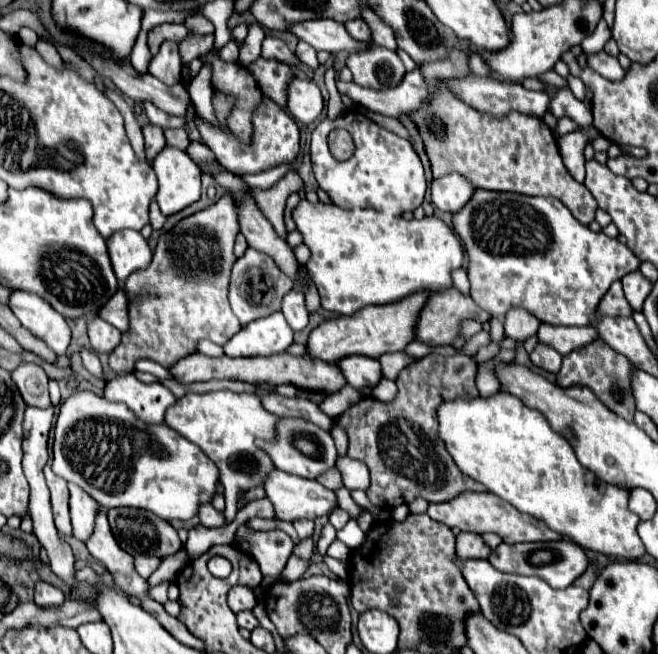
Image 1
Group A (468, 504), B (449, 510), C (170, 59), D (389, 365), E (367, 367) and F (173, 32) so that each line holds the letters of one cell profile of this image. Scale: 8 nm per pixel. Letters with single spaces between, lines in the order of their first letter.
A B
C
D
E
F

